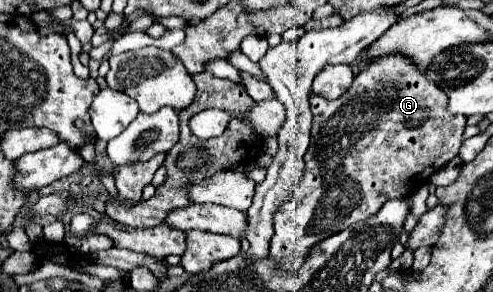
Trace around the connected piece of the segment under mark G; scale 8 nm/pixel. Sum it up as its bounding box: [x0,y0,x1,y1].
[269,56,465,272]

